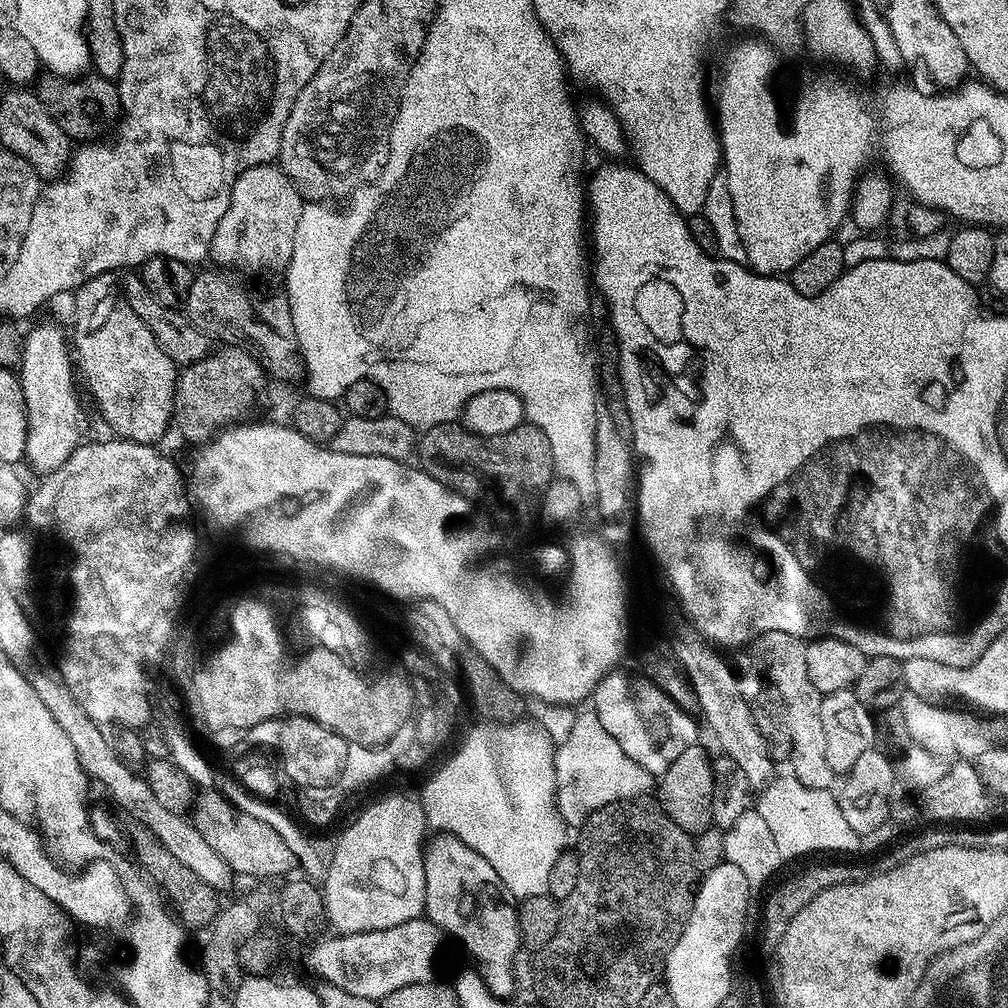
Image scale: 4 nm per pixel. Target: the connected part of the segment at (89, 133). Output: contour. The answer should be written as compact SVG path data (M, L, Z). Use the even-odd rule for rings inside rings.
M44 74L35 81L34 91L42 106L46 106L50 118L54 118L64 133L76 142L92 142L103 137L100 135L107 130L108 123L110 128L120 115L116 84L95 74L81 74L75 78Z

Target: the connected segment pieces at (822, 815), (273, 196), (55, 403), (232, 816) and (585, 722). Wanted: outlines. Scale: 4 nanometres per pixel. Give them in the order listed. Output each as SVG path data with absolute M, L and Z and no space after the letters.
M794 778L787 779L773 779L759 793L758 809L763 821L774 834L778 854L789 862L795 856L808 856L811 852L858 851L862 838L854 830L850 830L845 816L842 815L839 799L827 788L811 788Z
M275 163L250 166L234 182L234 190L230 194L230 206L226 206L226 214L222 214L222 222L218 222L218 230L214 230L211 259L217 260L224 270L237 268L240 272L280 272L288 267L294 250L294 234L298 230L298 218L302 214L306 201L294 186L294 182L284 173L284 169Z
M36 324L22 340L22 351L18 365L20 385L24 394L24 409L26 410L26 450L24 460L34 471L47 474L58 470L66 458L74 454L74 450L82 442L80 436L80 400L76 397L76 382L74 376L74 358L70 353L70 344L64 341L64 332L56 324Z
M212 792L201 793L190 812L190 819L202 837L222 856L233 873L244 876L282 876L297 867L289 846L264 822L232 805L227 798Z
M595 711L580 712L568 728L568 737L556 749L556 808L565 825L579 826L591 812L621 802L636 802L653 791L654 778L634 758L626 758L622 746L606 734Z

